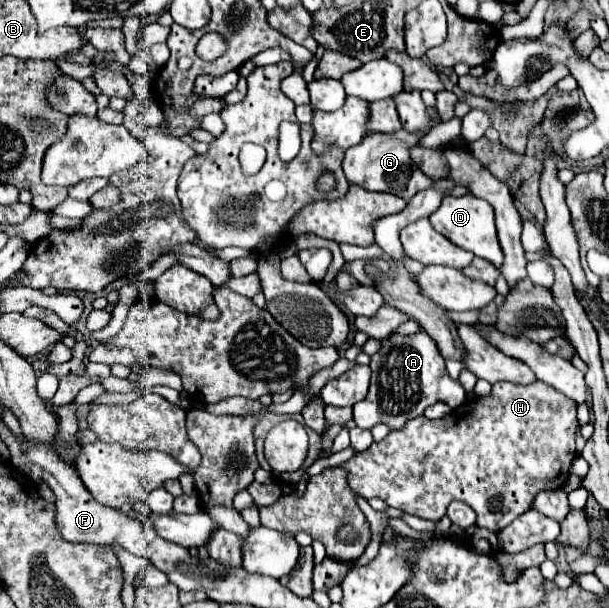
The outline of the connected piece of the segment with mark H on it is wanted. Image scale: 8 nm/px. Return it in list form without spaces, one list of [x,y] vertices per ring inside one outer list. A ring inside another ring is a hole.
[[[540,381],[532,385],[496,383],[488,397],[470,401],[468,407],[458,407],[442,419],[412,419],[404,429],[392,431],[384,441],[372,443],[370,449],[346,461],[344,467],[348,469],[348,485],[364,499],[378,497],[390,507],[434,521],[444,517],[452,501],[464,501],[476,511],[478,527],[498,533],[530,509],[538,491],[558,489],[566,483],[576,457],[576,429],[576,403],[554,387]]]

